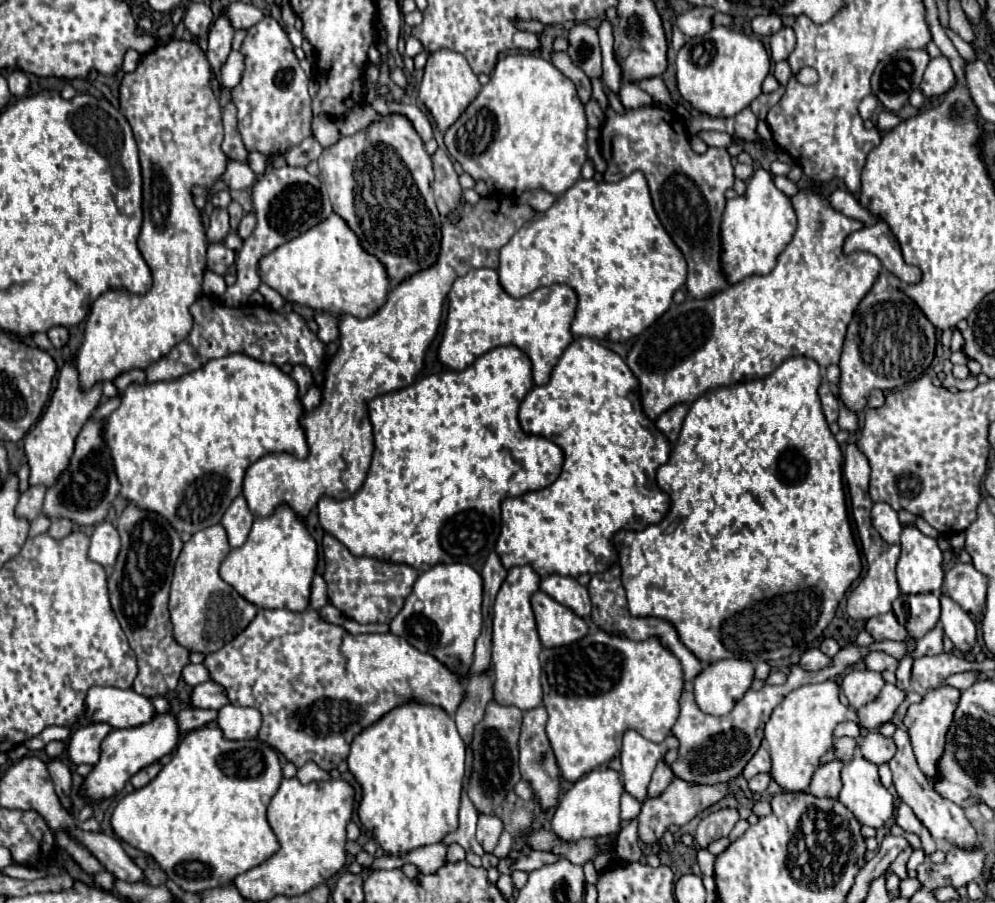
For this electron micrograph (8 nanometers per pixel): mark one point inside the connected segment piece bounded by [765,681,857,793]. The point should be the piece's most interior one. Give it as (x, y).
(800, 730)

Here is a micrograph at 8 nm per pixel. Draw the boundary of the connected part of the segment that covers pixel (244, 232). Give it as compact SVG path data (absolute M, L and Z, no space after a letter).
M249 213L249 215L245 215L245 217L241 219L241 223L239 223L239 227L237 227L235 233L239 235L239 239L247 239L247 237L251 235L253 227L255 227L255 215Z

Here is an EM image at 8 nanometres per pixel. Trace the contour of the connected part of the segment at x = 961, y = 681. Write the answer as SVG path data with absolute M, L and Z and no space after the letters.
M957 673L957 675L951 675L943 681L943 685L949 685L949 687L955 687L959 691L965 691L967 687L971 687L975 683L979 673Z

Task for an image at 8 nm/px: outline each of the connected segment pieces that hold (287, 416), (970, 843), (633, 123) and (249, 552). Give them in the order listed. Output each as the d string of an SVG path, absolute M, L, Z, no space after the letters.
M235 353L235 355L227 355L227 357L221 357L221 359L213 359L209 363L205 363L201 369L189 373L189 375L183 375L181 379L177 381L159 381L159 383L153 383L153 385L129 385L123 399L121 399L121 405L105 419L105 425L103 425L103 439L111 451L111 459L113 459L113 467L115 467L115 475L121 483L121 491L119 495L133 503L135 507L139 509L147 509L147 511L153 511L153 513L159 513L163 519L169 521L169 525L177 531L177 533L197 533L197 531L203 531L211 525L217 525L219 519L223 517L223 511L227 511L227 507L231 505L231 501L241 495L241 485L243 485L243 475L245 475L245 469L249 465L253 465L255 461L259 461L261 457L269 455L269 453L289 453L289 455L295 455L295 457L307 457L309 455L309 447L307 447L307 441L305 441L305 433L299 425L299 417L303 415L303 407L301 407L301 401L297 397L297 383L281 373L281 369L277 365L271 365L271 363L261 363L261 361L255 361L247 355L241 355L241 353Z
M899 727L893 735L893 741L897 745L897 753L895 757L889 761L889 767L893 771L893 785L897 789L897 795L903 803L907 803L915 817L929 829L929 833L933 835L933 839L947 839L947 841L953 841L955 845L959 847L975 847L977 845L977 833L975 829L971 827L971 823L967 821L963 809L955 803L951 803L949 799L941 797L927 781L927 777L919 771L917 767L917 761L915 761L915 755L913 755L913 749L911 749L911 741L909 741L909 735L905 731L905 727Z
M643 107L643 109L627 109L625 115L617 115L613 109L607 111L607 121L601 129L601 153L607 161L607 169L603 173L605 181L621 181L623 173L631 175L633 171L641 171L649 183L651 199L655 213L669 233L671 241L687 259L687 295L695 299L711 299L727 285L727 275L723 271L723 243L721 243L721 215L725 211L725 191L733 187L733 165L729 161L729 153L719 147L709 147L707 153L697 155L691 151L685 125L677 113L665 111L661 107Z
M279 507L269 517L257 517L243 547L231 549L219 575L257 609L289 609L301 613L309 607L311 579L317 567L317 545L305 523L289 507Z

